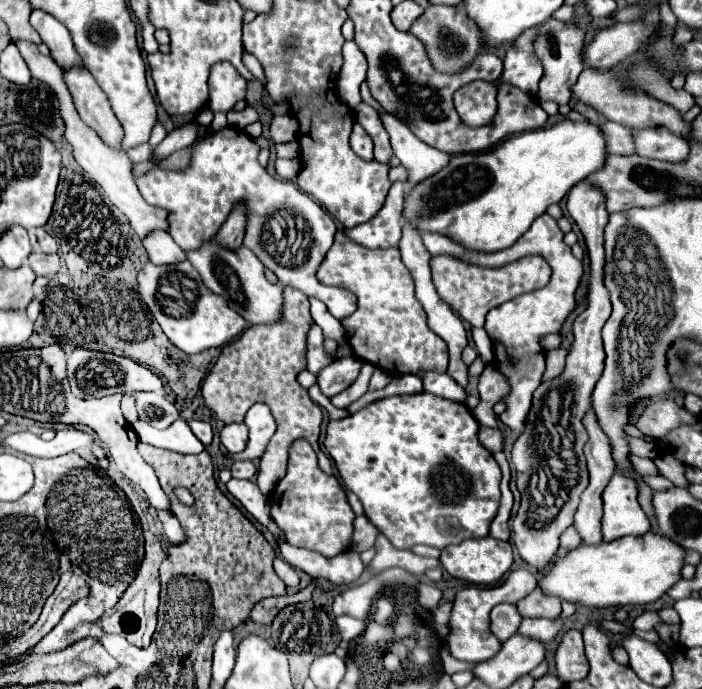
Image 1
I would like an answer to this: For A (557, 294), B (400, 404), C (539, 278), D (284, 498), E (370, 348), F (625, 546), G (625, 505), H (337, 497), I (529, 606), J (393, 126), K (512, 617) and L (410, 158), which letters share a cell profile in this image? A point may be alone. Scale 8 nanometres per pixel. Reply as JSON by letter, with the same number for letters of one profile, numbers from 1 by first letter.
{"A":1,"B":2,"C":3,"D":4,"E":5,"F":6,"G":7,"H":4,"I":8,"J":9,"K":10,"L":9}

